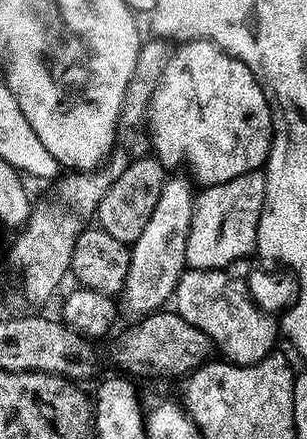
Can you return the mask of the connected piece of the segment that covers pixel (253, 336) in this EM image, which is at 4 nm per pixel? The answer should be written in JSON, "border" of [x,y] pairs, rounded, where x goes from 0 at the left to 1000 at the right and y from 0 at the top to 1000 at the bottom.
{"border":[[[759,604],[710,617],[642,617],[603,613],[586,626],[557,688],[593,722],[619,731],[632,749],[651,749],[691,779],[694,793],[717,800],[733,820],[811,836],[818,827],[853,822],[889,806],[906,772],[906,736],[883,715],[837,699],[808,667],[798,610]]]}

